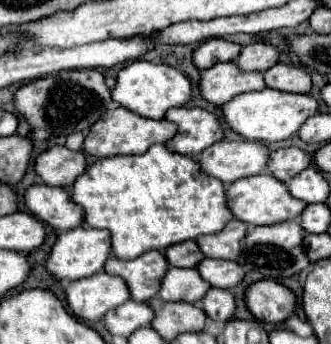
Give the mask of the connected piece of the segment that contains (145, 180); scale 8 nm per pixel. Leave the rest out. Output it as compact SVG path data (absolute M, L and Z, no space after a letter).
M156 143L144 155L118 155L94 161L84 175L80 175L72 187L74 203L82 205L86 211L86 225L106 227L112 233L114 255L120 259L136 259L146 251L164 251L170 245L198 239L200 235L220 233L228 221L232 221L232 211L226 203L224 183L200 169L200 163L188 155L170 151L166 145Z

